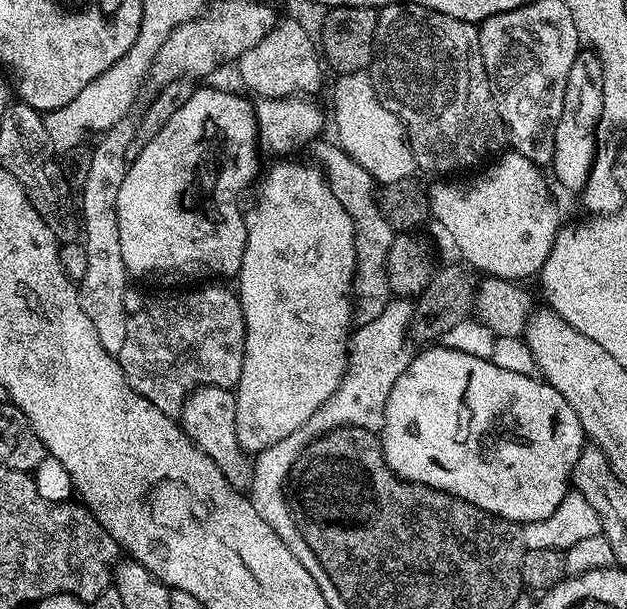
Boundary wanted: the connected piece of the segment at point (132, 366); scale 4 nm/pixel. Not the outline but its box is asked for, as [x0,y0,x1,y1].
[116,285,246,417]

